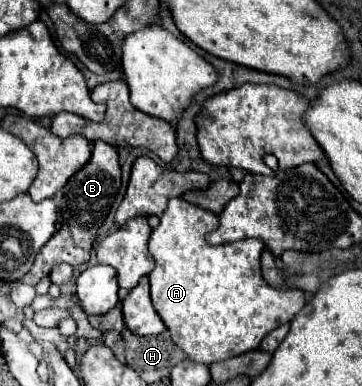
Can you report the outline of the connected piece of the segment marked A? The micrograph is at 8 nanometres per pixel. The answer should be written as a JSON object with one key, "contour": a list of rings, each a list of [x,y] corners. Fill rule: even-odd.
{"contour":[[[171,198],[165,212],[161,214],[161,224],[151,232],[149,238],[149,252],[155,258],[155,268],[149,274],[153,308],[171,332],[173,342],[193,362],[201,364],[213,364],[231,356],[245,354],[249,350],[257,350],[261,340],[271,330],[291,322],[293,316],[305,306],[303,290],[277,290],[263,280],[259,266],[259,256],[263,250],[261,240],[243,240],[221,246],[208,244],[208,228],[218,225],[218,216],[212,212],[197,208],[183,198]]]}

